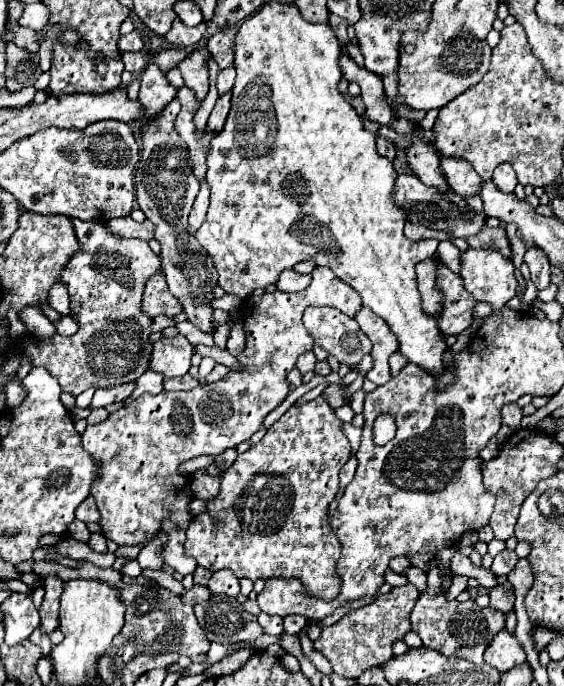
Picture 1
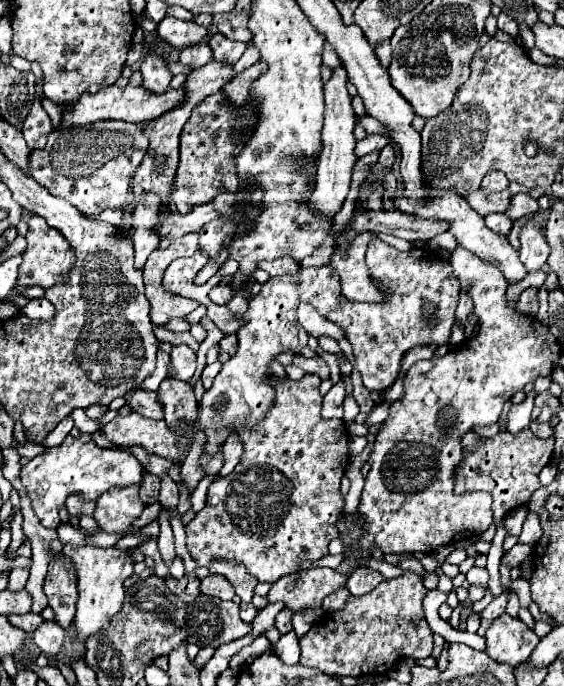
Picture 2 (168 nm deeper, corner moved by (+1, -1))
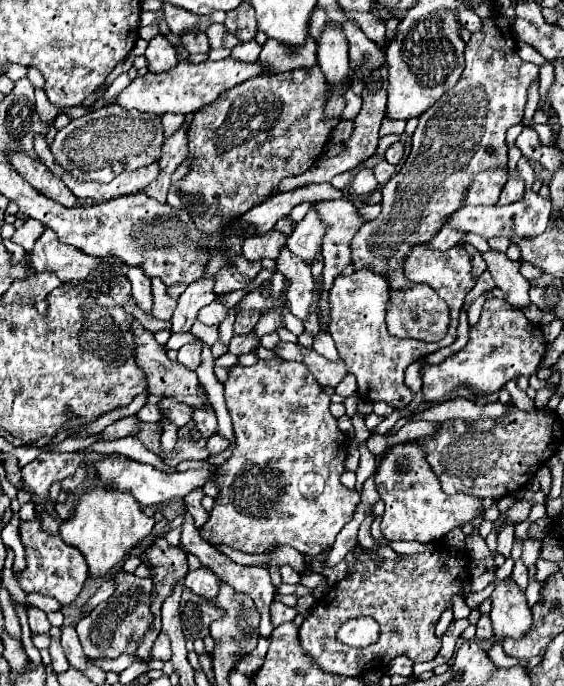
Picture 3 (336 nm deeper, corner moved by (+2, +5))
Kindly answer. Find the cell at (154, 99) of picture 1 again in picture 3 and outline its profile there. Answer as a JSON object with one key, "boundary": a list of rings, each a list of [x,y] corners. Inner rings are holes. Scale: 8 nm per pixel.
{"boundary":[[[157,34],[153,40],[149,40],[145,56],[149,60],[149,70],[151,72],[165,72],[165,70],[171,70],[177,64],[175,48],[161,34]]]}

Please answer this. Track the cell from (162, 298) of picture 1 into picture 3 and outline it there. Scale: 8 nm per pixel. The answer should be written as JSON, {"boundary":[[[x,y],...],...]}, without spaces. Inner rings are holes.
{"boundary":[[[153,278],[151,284],[153,284],[153,316],[159,320],[169,320],[173,316],[177,302],[167,294],[165,284],[159,278]]]}

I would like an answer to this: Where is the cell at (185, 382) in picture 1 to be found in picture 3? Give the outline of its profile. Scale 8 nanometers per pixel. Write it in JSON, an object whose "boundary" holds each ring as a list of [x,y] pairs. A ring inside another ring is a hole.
{"boundary":[[[185,514],[181,544],[183,544],[183,548],[185,548],[189,554],[195,554],[195,556],[201,560],[201,564],[203,564],[205,568],[211,568],[219,578],[225,578],[225,582],[229,582],[229,586],[233,586],[237,592],[245,592],[245,594],[249,594],[249,596],[257,602],[257,608],[259,608],[259,612],[261,612],[259,632],[261,632],[263,638],[269,638],[271,632],[275,630],[273,624],[271,624],[271,612],[269,612],[269,606],[271,606],[273,594],[275,594],[275,586],[271,584],[271,578],[269,578],[267,568],[259,568],[259,566],[239,566],[239,564],[231,562],[227,556],[219,554],[209,542],[205,542],[205,540],[199,536],[199,530],[193,526],[191,514]]]}

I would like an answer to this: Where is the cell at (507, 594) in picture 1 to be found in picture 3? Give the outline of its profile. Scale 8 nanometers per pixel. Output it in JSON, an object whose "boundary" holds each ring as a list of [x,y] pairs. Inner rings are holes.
{"boundary":[[[481,616],[479,624],[477,624],[477,640],[493,640],[493,628],[491,628],[491,620],[489,616]]]}

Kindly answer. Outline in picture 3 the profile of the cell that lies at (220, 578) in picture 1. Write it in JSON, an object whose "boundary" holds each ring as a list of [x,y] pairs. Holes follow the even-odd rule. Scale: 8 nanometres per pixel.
{"boundary":[[[201,566],[199,570],[189,572],[185,576],[185,588],[189,588],[191,592],[195,592],[207,600],[213,600],[219,592],[219,578],[209,568]]]}

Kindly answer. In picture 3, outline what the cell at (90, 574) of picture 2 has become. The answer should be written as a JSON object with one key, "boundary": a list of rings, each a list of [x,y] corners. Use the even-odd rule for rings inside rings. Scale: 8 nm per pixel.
{"boundary":[[[95,478],[93,486],[87,486],[77,508],[75,508],[75,516],[69,520],[61,521],[52,504],[37,504],[35,506],[37,512],[48,512],[56,518],[59,524],[59,532],[61,538],[79,548],[89,564],[89,574],[93,578],[103,578],[107,574],[113,572],[113,568],[117,564],[121,564],[127,558],[127,552],[139,542],[143,540],[147,534],[151,534],[155,520],[151,516],[145,516],[141,510],[141,504],[133,498],[131,492],[119,492],[117,488],[101,482],[99,478]]]}

